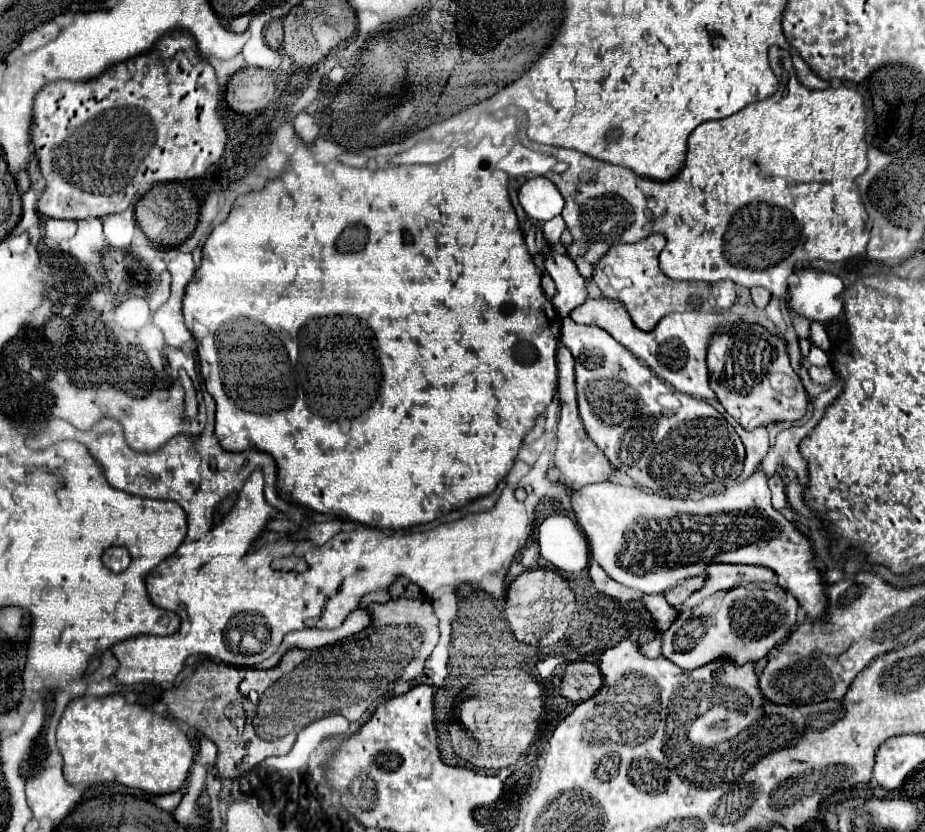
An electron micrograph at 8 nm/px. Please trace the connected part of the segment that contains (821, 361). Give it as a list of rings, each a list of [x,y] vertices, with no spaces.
[[[811,346],[811,352],[809,352],[809,364],[813,364],[813,366],[829,366],[829,358],[827,358],[827,354],[825,354],[821,348]]]

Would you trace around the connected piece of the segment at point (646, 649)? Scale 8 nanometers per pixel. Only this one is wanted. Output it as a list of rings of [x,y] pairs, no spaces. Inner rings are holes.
[[[659,634],[653,642],[649,642],[649,644],[641,646],[639,650],[641,650],[643,654],[647,654],[649,658],[657,658],[657,656],[661,656],[661,634]]]

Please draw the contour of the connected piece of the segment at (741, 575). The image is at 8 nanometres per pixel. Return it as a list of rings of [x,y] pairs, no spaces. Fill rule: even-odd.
[[[711,564],[705,572],[705,584],[695,590],[685,602],[691,602],[691,608],[697,606],[707,594],[717,590],[727,590],[739,582],[775,582],[775,574],[763,566],[745,566],[745,564]]]

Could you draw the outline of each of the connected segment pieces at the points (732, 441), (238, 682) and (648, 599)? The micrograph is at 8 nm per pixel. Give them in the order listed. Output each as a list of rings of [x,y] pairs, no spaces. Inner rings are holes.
[[[565,318],[561,322],[561,344],[565,344],[575,358],[577,402],[585,432],[617,470],[623,470],[639,486],[669,496],[707,494],[719,490],[727,480],[739,478],[745,460],[743,442],[713,406],[667,388],[645,364],[599,326],[581,326]],[[665,394],[669,394],[669,406],[663,400]]]
[[[397,598],[395,624],[391,624],[391,600],[385,604],[371,604],[367,610],[371,614],[371,624],[361,634],[317,650],[291,648],[271,670],[233,668],[229,664],[203,660],[197,664],[191,678],[185,678],[181,686],[171,688],[163,696],[163,702],[167,704],[171,716],[197,728],[217,746],[217,774],[233,780],[253,770],[269,756],[285,756],[293,748],[299,730],[307,724],[331,714],[341,714],[347,720],[359,720],[373,700],[391,694],[395,680],[397,684],[399,680],[409,682],[421,674],[427,656],[439,642],[439,620],[435,618],[431,604],[419,598]],[[251,692],[255,692],[257,700],[251,700]]]
[[[661,594],[645,596],[643,604],[647,606],[647,610],[650,612],[659,631],[666,631],[678,616],[677,610],[671,608],[665,600],[665,596],[661,596]]]

